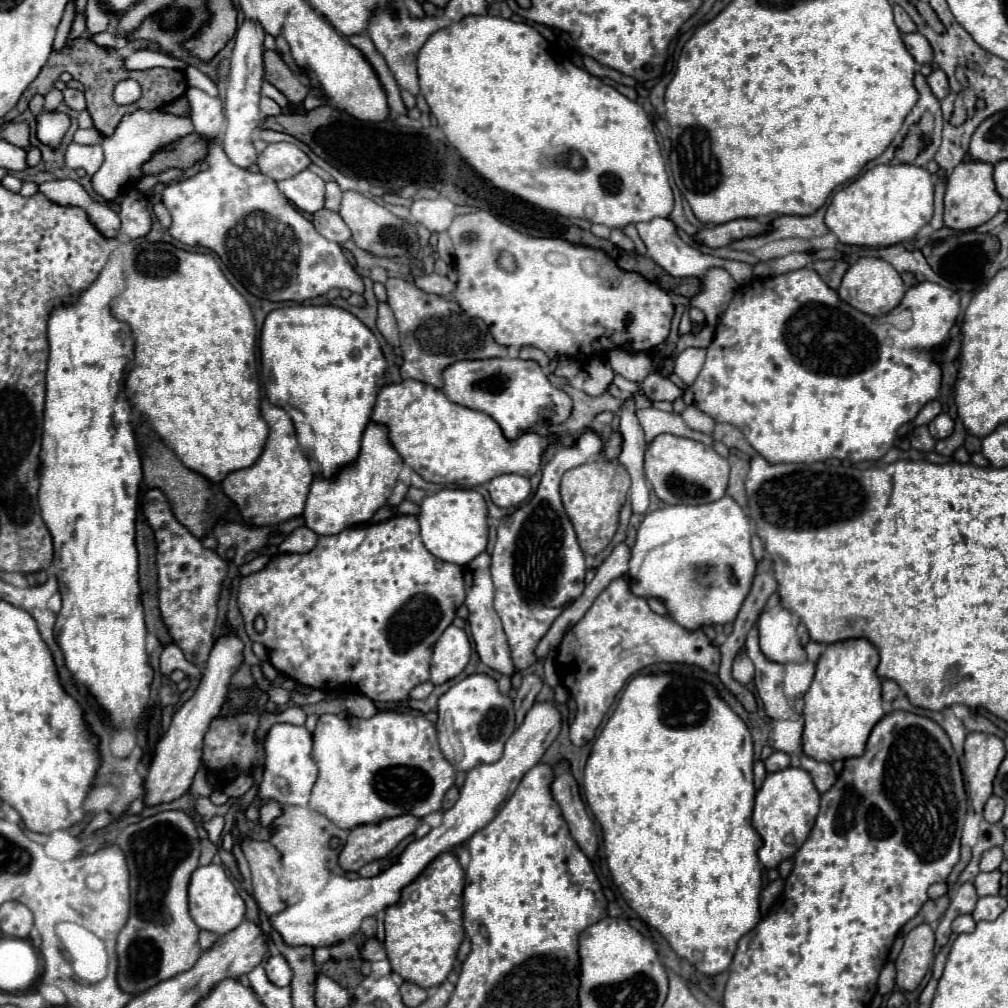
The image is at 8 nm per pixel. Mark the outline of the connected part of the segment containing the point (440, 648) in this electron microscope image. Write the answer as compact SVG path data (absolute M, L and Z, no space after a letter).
M453 624L441 634L433 648L433 658L431 658L431 682L433 684L443 684L457 674L463 672L463 668L469 662L471 654L471 644L465 634L465 630L455 628Z

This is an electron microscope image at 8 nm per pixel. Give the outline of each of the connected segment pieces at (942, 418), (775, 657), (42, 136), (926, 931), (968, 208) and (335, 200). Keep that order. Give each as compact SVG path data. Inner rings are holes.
M939 414L935 420L929 422L929 432L935 440L943 440L947 436L951 436L953 432L953 420L947 414Z
M789 610L763 612L759 616L759 640L761 650L773 662L805 662L803 646L793 624Z
M33 96L29 102L29 110L37 116L37 138L43 144L57 146L69 128L67 114L45 112L43 110L43 96Z
M919 924L905 936L903 950L897 958L897 986L913 992L933 962L935 936L929 924Z
M963 160L949 176L947 180L947 190L945 190L945 226L957 232L977 228L991 220L999 210L1001 210L1003 198L995 192L995 182L993 182L993 166L991 164L981 164L981 162L969 162Z
M325 182L325 208L327 210L339 210L339 202L341 202L341 188L335 182Z

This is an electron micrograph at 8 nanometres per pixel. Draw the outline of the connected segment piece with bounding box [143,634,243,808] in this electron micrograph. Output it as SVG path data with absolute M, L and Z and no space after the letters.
M233 634L223 636L215 642L195 696L191 700L187 700L175 712L169 730L163 734L161 742L155 746L155 752L151 756L151 764L149 764L149 772L147 772L145 782L143 782L145 808L155 808L159 804L173 802L189 790L193 776L201 764L201 748L203 748L203 736L207 732L207 726L211 724L213 718L219 716L223 700L227 696L227 686L231 682L231 674L243 662L241 650L243 650L243 642Z

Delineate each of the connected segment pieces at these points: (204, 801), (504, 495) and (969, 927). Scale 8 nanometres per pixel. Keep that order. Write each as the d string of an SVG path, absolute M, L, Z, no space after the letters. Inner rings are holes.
M199 798L199 800L195 800L193 804L195 804L195 810L197 810L205 820L213 818L215 814L225 814L225 812L227 812L227 806L215 806L215 804L211 804L209 798Z
M503 474L493 478L487 484L487 490L495 506L515 508L527 500L531 492L531 484L529 484L529 478L523 478L519 474Z
M961 914L961 916L957 916L957 918L953 920L953 924L951 924L951 930L953 930L955 934L973 932L973 930L975 930L975 920L973 920L973 916L971 916L971 914Z

